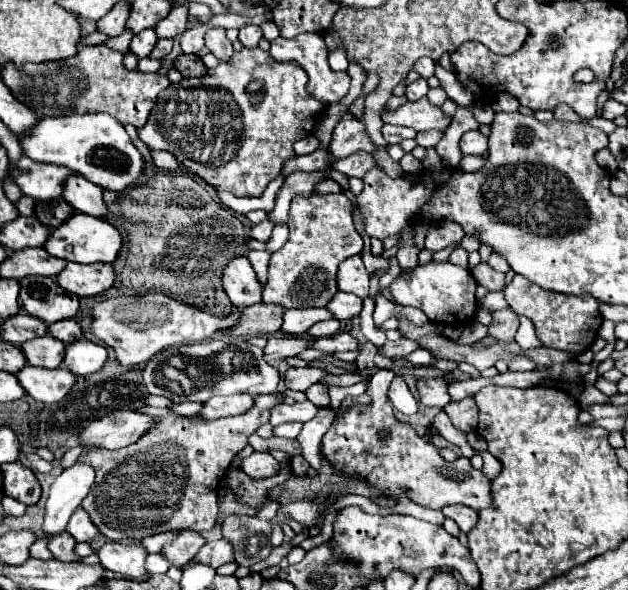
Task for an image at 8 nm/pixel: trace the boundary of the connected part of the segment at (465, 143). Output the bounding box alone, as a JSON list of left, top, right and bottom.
[460,130,488,156]

